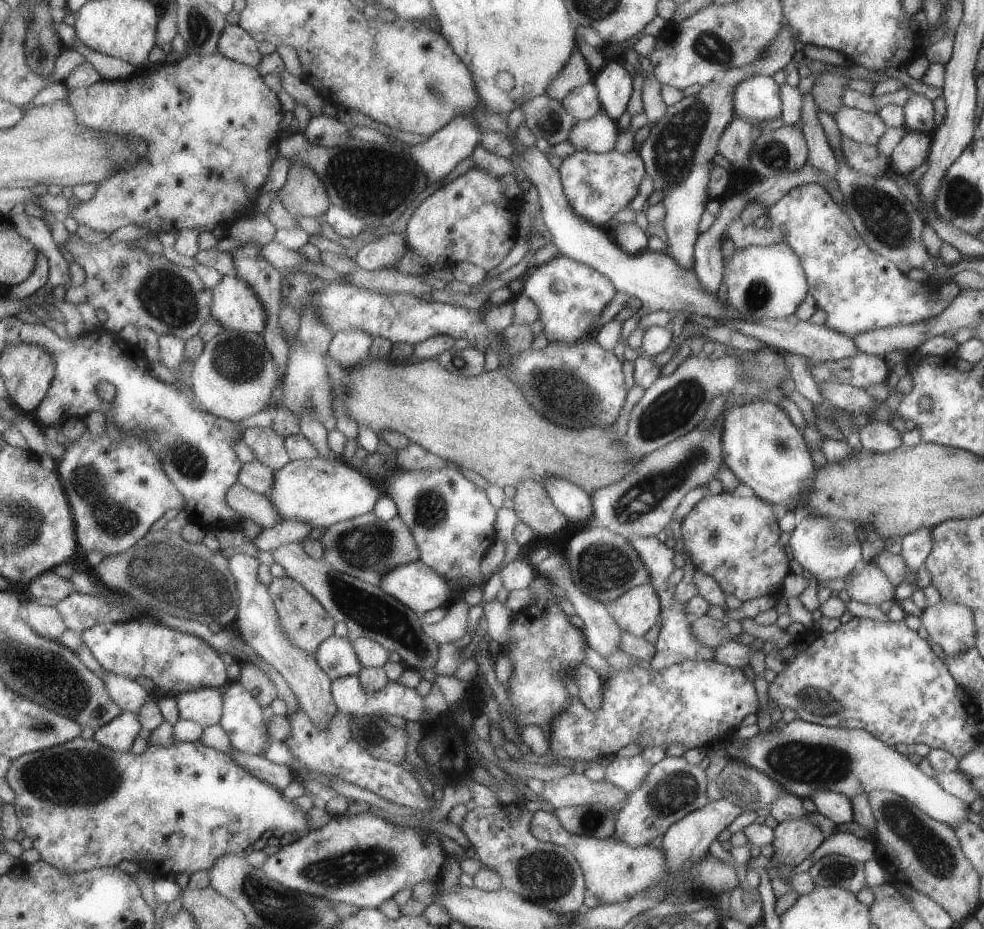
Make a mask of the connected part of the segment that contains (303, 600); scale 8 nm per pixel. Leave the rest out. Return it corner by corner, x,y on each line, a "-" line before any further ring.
289,576
275,577
270,582
269,588
286,631
299,646
315,655
318,646
335,634
337,621
330,616
323,603
298,580

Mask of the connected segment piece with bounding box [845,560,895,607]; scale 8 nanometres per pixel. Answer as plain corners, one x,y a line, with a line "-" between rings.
871,560
851,581
846,582
850,599
878,607
884,600
894,601
894,587

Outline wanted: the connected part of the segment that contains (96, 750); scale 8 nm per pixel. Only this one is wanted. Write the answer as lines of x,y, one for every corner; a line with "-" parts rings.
77,737
68,743
29,754
25,753
22,757
16,758
5,777
16,794
14,805
16,806
21,828
27,836
34,840
34,848
41,854
41,860
51,863
54,867
69,874
86,873
88,870
99,867
116,867
123,860
129,860
137,863
142,870
150,873
152,877
175,875
177,872
179,874
186,872
190,876
197,870
211,869
220,856
229,853
248,852
251,844
255,844
255,840
259,840
267,830
272,830
274,834
297,832
297,834
300,834
300,838
305,837
307,833
313,830
309,828
307,814
303,810
297,810
292,804
294,802
289,800
287,802
287,798
282,791
259,780
256,776
248,773
247,770
241,769
227,753
212,749
203,741
194,743
176,741
170,747
150,745
145,754
138,755
133,752
114,751
112,748
97,742
95,738

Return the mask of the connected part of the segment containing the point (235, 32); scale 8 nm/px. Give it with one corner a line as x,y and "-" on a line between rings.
228,23
219,41
219,52
237,62
259,68
262,61
260,42
240,23

